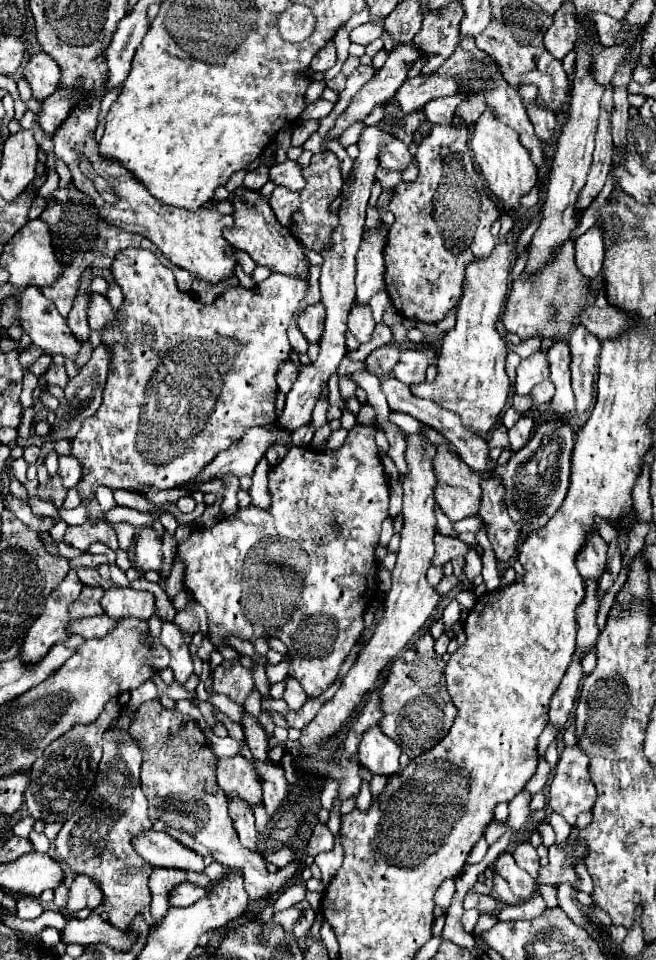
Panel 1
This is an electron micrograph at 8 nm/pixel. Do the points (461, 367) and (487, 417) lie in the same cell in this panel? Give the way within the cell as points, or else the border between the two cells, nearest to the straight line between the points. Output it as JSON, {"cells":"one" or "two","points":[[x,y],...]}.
{"cells":"one","points":[[486,378]]}

